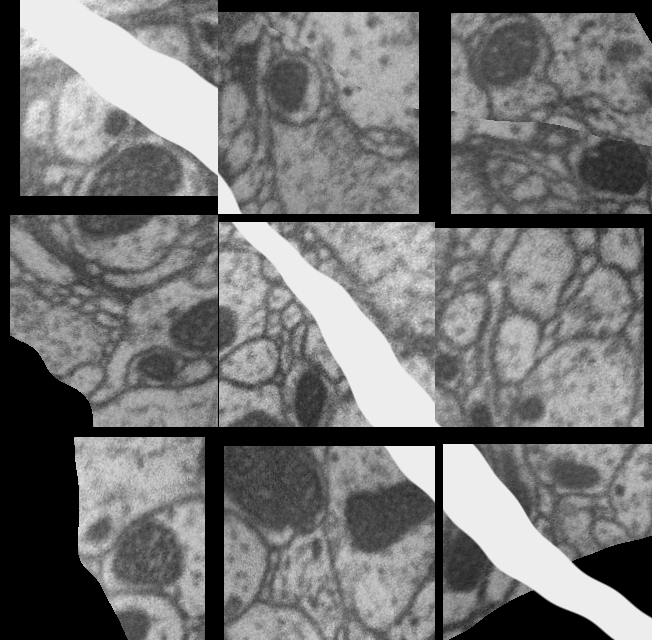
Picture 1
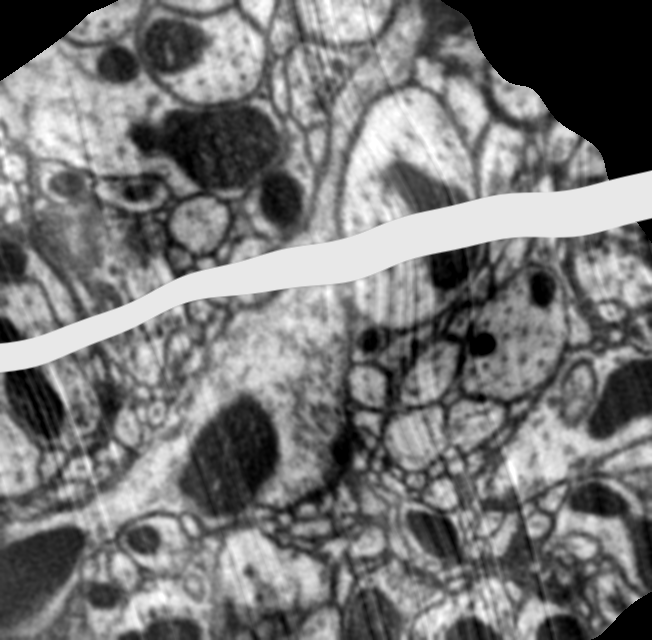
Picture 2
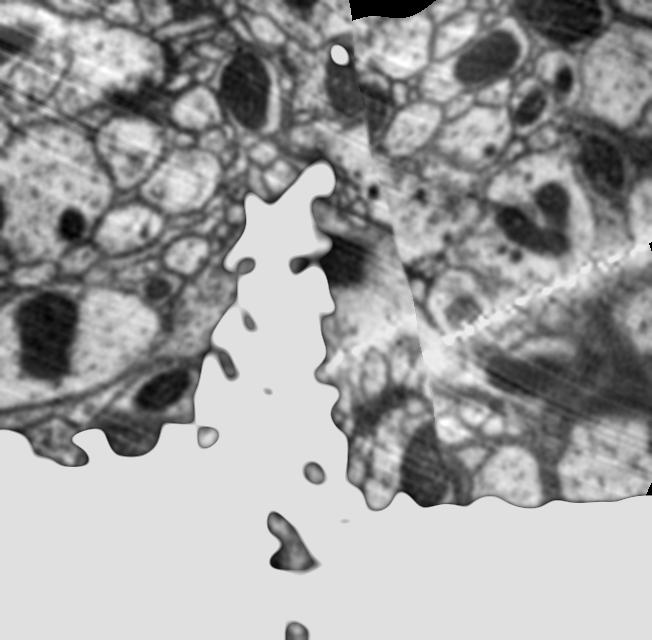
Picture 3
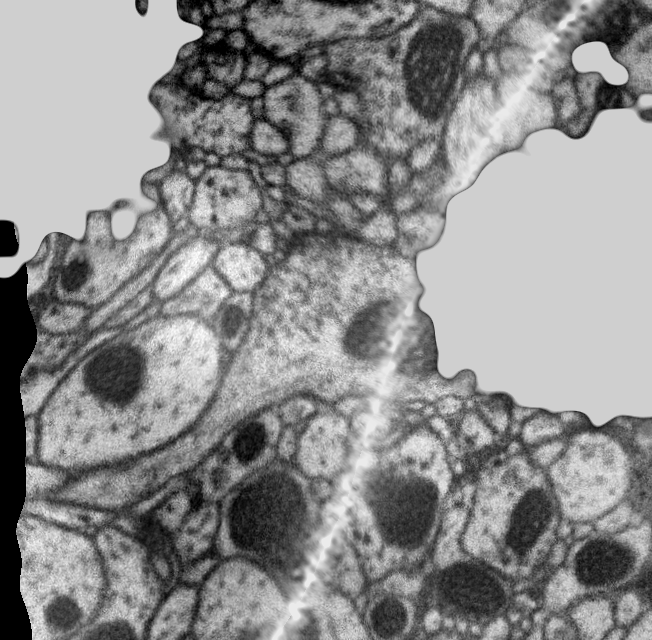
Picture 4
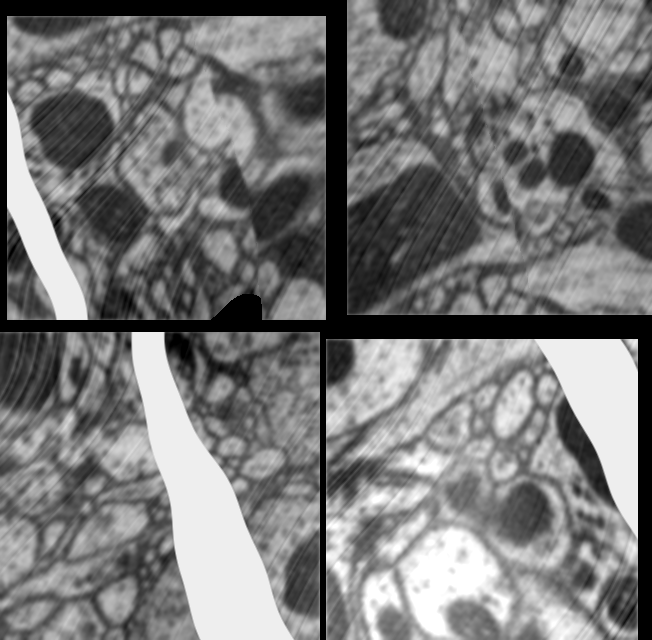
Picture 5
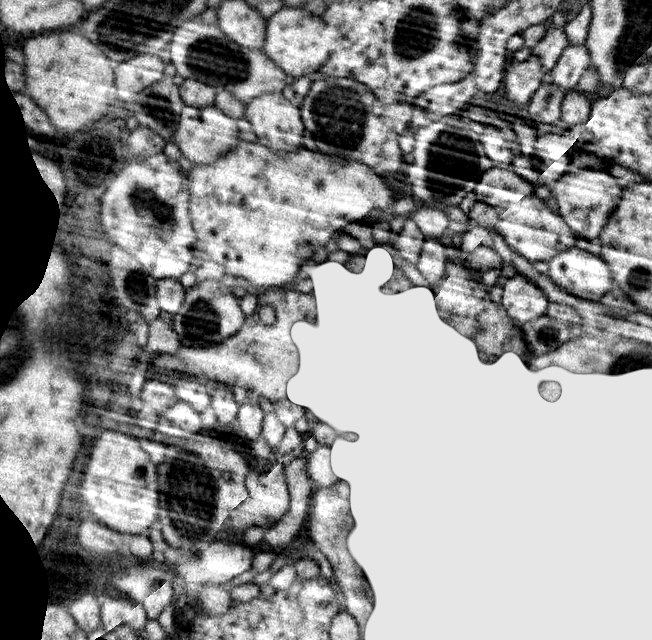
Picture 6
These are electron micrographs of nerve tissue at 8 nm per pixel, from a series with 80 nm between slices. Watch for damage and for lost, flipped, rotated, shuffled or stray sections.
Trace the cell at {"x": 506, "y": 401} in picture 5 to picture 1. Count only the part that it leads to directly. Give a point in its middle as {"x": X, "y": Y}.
{"x": 256, "y": 362}

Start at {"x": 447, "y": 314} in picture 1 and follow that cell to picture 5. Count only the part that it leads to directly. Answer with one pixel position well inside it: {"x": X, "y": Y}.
{"x": 118, "y": 600}

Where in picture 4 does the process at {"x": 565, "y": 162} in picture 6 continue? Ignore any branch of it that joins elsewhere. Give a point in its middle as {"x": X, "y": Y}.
{"x": 266, "y": 141}

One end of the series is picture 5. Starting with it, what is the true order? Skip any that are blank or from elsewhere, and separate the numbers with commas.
5, 4, 2, 3, 6, 1

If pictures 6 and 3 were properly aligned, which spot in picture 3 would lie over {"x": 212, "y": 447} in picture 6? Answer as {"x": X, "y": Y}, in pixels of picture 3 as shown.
{"x": 410, "y": 408}

